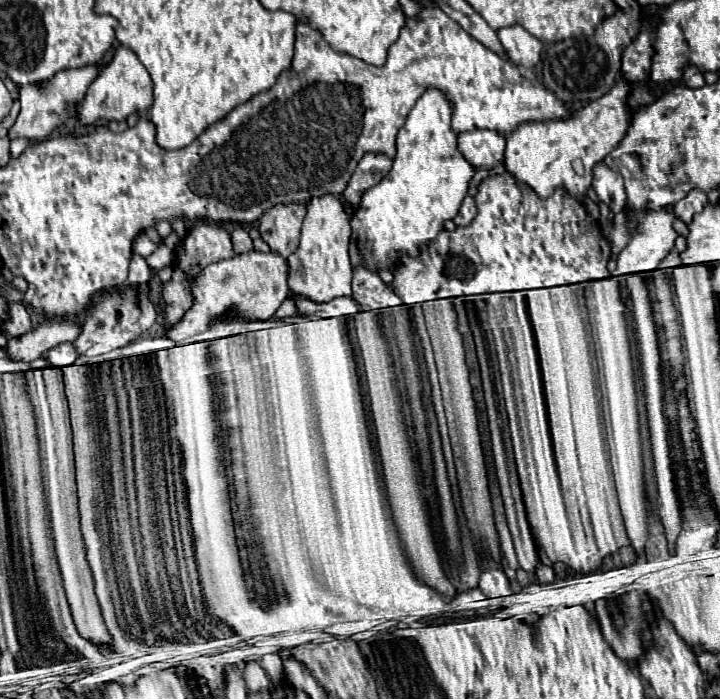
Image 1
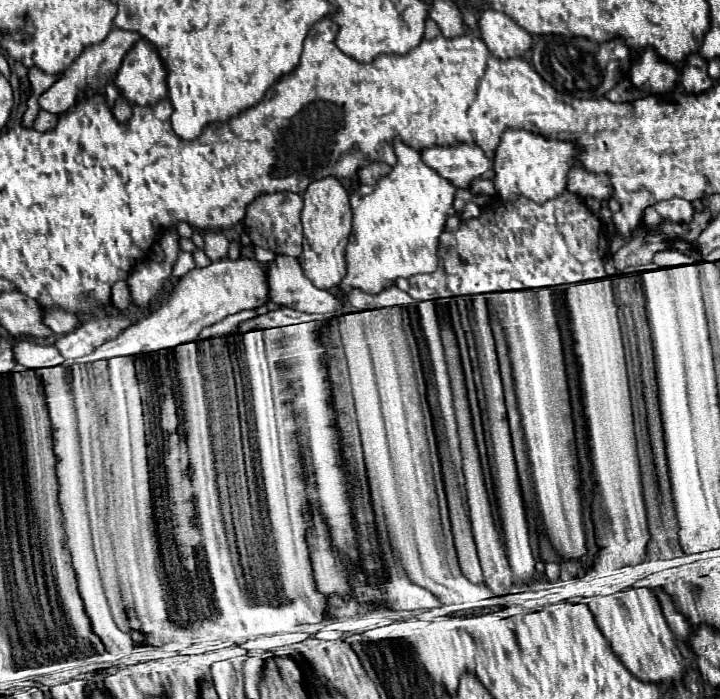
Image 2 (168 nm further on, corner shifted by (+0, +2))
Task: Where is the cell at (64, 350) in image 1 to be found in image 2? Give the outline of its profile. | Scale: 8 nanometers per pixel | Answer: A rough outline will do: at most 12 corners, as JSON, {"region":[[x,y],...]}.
{"region":[[16,340],[16,362],[30,370],[58,366],[64,356],[52,344]]}

